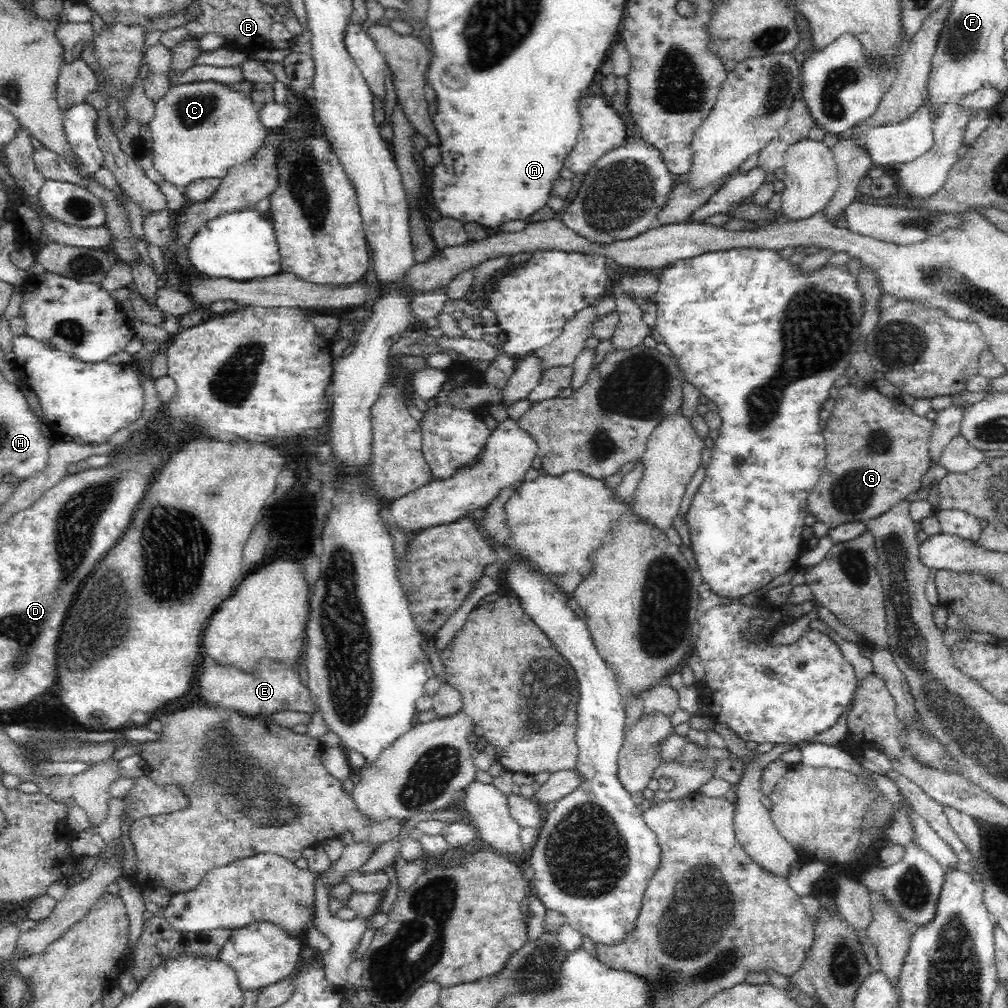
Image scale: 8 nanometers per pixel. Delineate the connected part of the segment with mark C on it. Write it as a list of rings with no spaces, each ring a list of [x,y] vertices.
[[[216,82],[171,86],[168,94],[155,102],[153,116],[149,123],[153,136],[153,167],[167,182],[178,188],[186,188],[199,179],[224,179],[232,166],[251,160],[267,138],[267,129],[262,126],[260,117],[254,110],[252,99]]]

